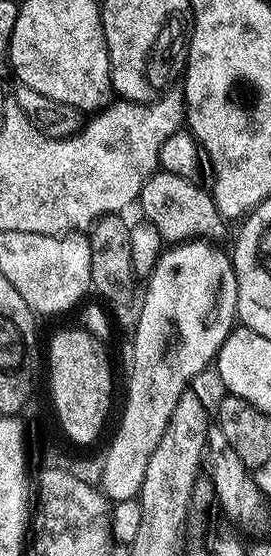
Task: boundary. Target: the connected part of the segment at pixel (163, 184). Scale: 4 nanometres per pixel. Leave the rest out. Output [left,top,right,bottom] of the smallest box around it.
[137,172,221,244]

